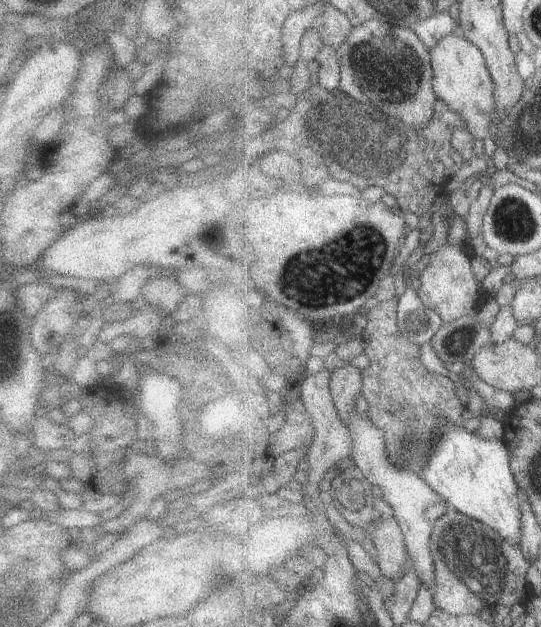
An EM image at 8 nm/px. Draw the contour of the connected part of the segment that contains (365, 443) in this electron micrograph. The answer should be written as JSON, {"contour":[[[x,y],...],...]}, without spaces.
{"contour":[[[353,410],[348,422],[351,429],[348,439],[353,443],[350,459],[367,475],[372,484],[379,485],[383,499],[394,509],[395,516],[405,533],[407,550],[414,561],[414,569],[418,571],[425,586],[435,593],[435,559],[432,553],[432,536],[435,532],[435,522],[426,519],[424,513],[431,505],[444,500],[422,476],[412,470],[397,466],[387,453],[385,431],[379,428],[369,413],[362,414]]]}

